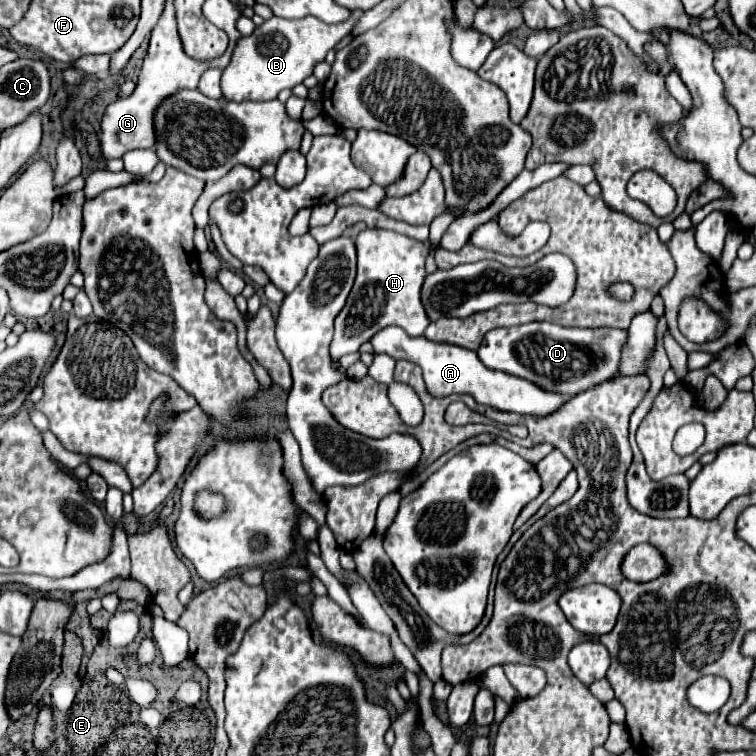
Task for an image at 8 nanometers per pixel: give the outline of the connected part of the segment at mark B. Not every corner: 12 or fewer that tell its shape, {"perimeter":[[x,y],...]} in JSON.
{"perimeter":[[363,16],[269,18],[243,36],[221,88],[227,100],[273,100]]}

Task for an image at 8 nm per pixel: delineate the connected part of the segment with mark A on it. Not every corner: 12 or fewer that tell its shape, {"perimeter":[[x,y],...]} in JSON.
{"perimeter":[[397,326],[375,352],[419,364],[433,398],[467,392],[479,404],[553,412],[559,394],[489,370],[473,350],[409,338]]}

